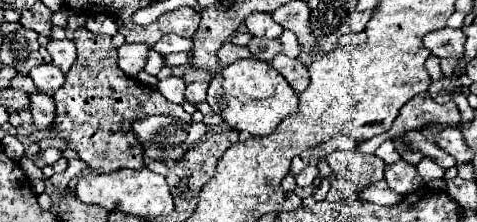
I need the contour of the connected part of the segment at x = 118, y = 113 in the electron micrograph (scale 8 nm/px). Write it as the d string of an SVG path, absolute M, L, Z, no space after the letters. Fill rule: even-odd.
M81 26L75 30L75 44L77 60L65 76L65 84L53 94L53 100L57 104L55 122L51 124L51 130L37 128L33 134L29 134L29 140L67 140L67 148L75 150L95 174L109 174L121 168L145 168L141 142L137 140L137 134L133 130L123 130L123 122L135 122L155 114L193 122L191 114L185 112L181 104L169 102L157 88L145 86L127 76L117 64L117 48L113 46L111 36L91 34L85 26Z

